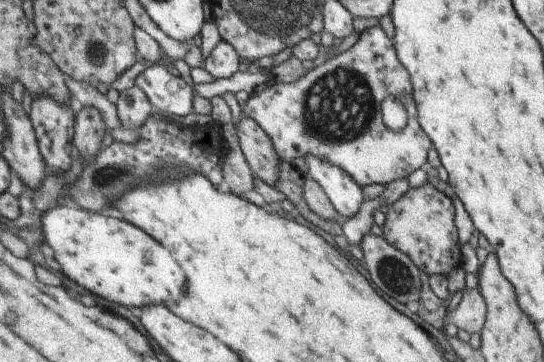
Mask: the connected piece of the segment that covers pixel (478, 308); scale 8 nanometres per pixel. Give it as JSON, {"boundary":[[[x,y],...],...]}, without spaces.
{"boundary":[[[463,288],[454,311],[447,312],[446,323],[454,324],[469,334],[480,331],[485,320],[485,303],[478,289]]]}

